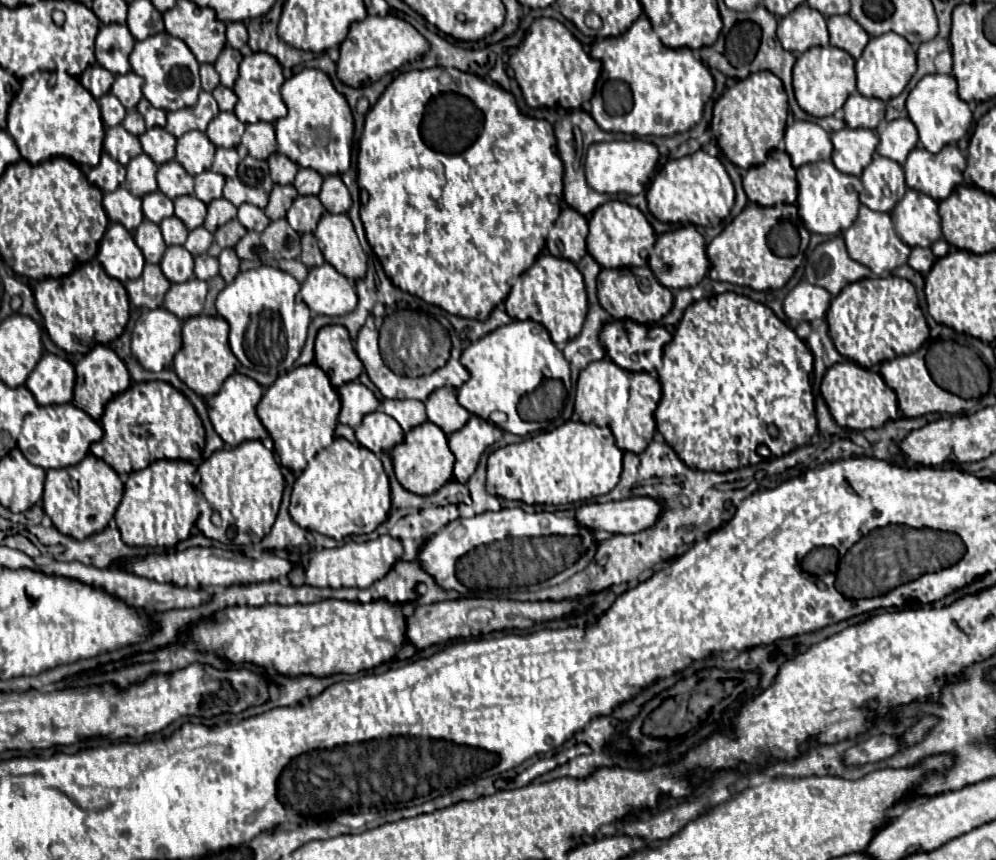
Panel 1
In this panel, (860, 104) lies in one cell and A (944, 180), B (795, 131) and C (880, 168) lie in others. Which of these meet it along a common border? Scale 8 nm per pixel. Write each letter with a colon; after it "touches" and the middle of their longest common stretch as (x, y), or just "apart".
A: apart
B: apart
C: apart

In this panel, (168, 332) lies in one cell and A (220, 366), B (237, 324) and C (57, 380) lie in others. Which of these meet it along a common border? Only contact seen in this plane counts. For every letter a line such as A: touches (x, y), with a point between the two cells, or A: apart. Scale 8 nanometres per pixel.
A: touches (181, 344)
B: apart
C: apart

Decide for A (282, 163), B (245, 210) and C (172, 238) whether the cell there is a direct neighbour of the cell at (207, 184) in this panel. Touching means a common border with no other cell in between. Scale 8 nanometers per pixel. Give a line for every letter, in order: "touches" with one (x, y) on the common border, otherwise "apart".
A: apart
B: apart
C: apart

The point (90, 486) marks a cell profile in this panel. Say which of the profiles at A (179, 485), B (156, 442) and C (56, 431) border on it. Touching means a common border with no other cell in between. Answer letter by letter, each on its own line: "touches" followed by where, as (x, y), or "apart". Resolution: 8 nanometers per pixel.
A: touches (120, 500)
B: touches (107, 463)
C: touches (69, 465)

